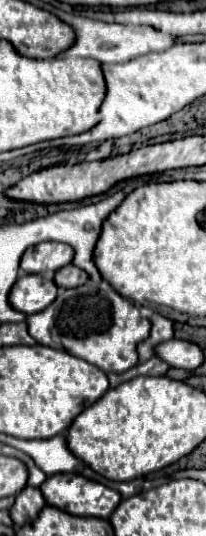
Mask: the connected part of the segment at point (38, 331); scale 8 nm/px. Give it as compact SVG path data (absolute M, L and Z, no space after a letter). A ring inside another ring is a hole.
M81 285L75 289L61 289L57 299L43 311L27 315L27 329L31 337L47 347L69 351L71 355L85 359L87 363L99 367L105 373L123 373L137 365L137 343L149 335L151 323L141 317L139 309L133 307L127 299L123 299L115 291L101 291L95 285Z

